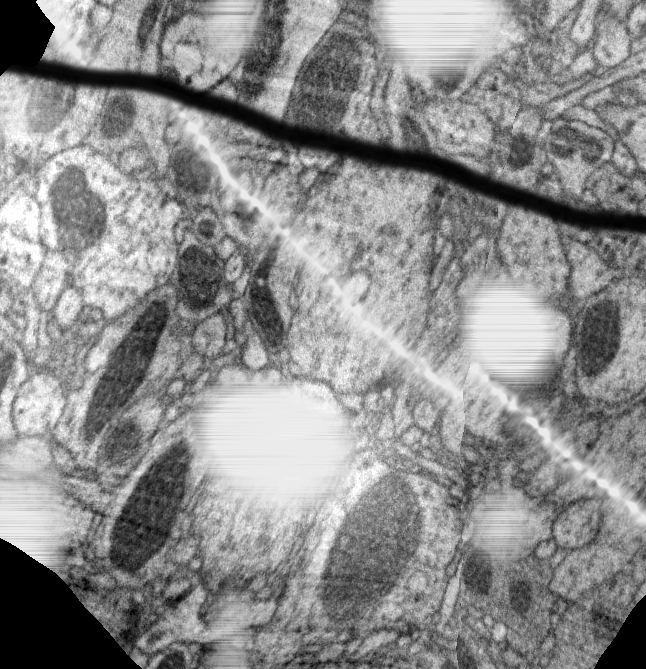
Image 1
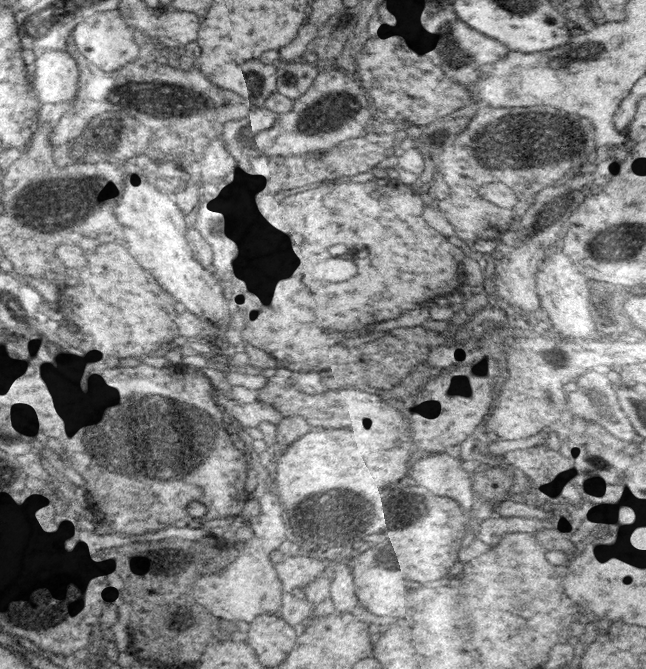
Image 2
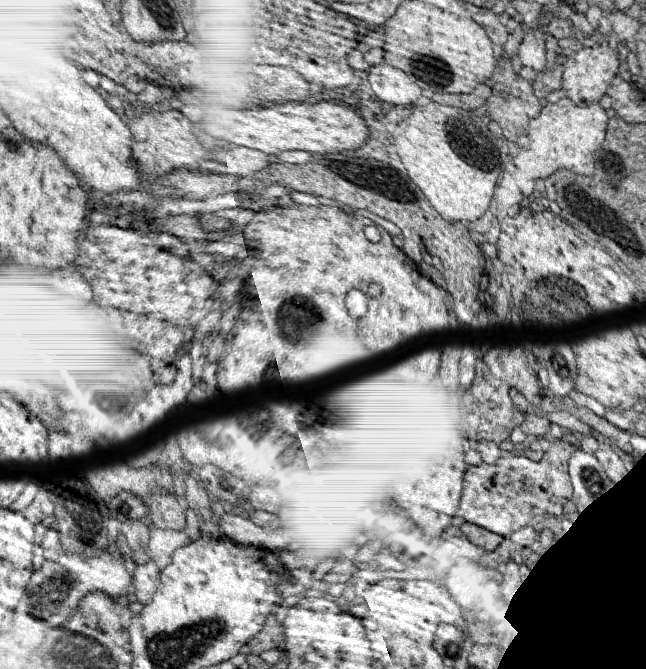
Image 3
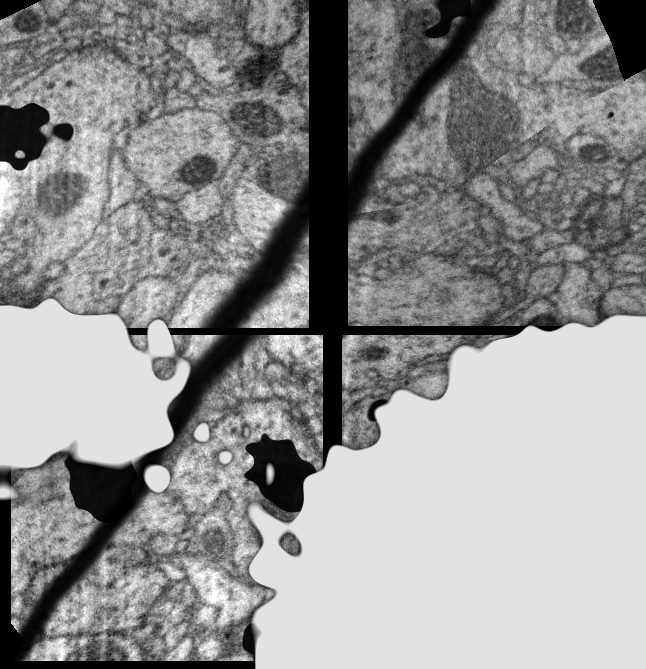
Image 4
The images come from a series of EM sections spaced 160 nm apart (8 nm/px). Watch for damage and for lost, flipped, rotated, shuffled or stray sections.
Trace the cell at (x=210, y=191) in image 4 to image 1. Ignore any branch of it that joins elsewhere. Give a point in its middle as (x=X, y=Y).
(x=591, y=273)

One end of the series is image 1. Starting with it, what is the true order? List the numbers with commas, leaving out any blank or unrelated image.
1, 2, 3, 4

